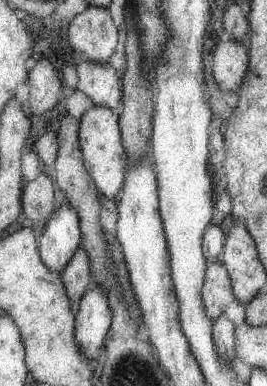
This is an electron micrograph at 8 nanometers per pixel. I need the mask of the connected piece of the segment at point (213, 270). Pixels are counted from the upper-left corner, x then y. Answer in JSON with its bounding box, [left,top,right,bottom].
[204,262,234,322]

